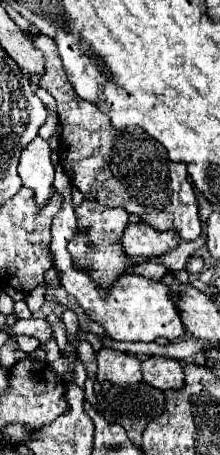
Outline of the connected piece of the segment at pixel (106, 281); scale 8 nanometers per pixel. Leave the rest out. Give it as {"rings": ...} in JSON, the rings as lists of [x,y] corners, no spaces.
{"rings":[[[84,199],[84,203],[76,207],[76,219],[78,219],[78,233],[68,243],[68,253],[78,263],[80,271],[84,271],[94,283],[98,283],[98,287],[104,293],[108,293],[116,283],[116,279],[128,275],[128,269],[138,265],[128,261],[128,255],[120,243],[124,227],[130,223],[128,211],[120,207],[104,207],[96,199]]]}

